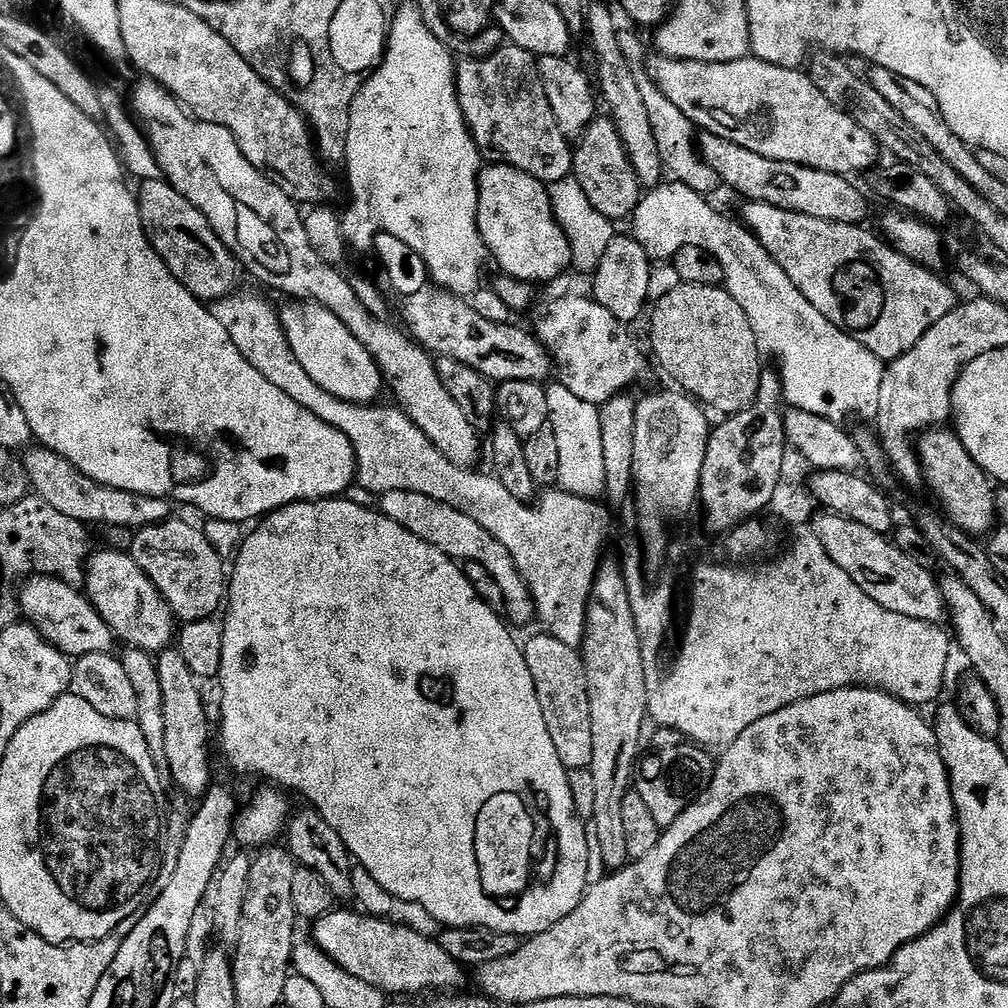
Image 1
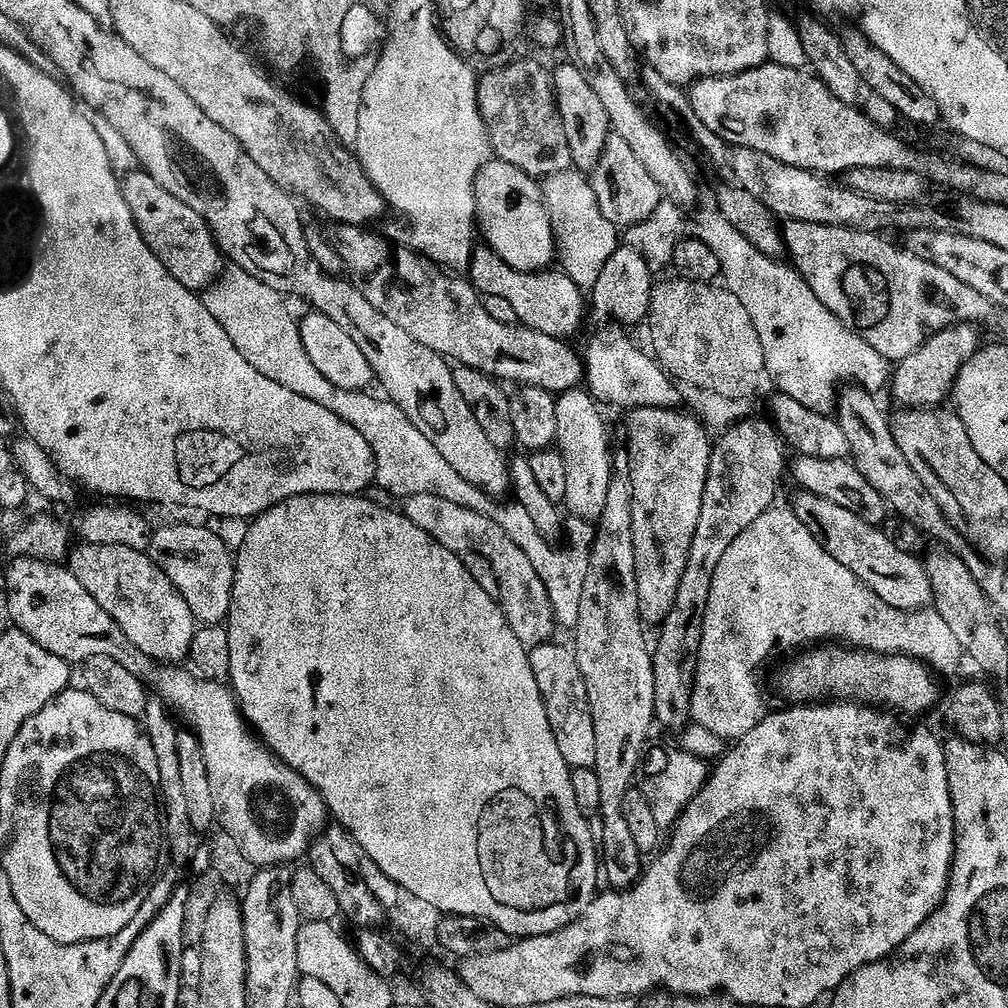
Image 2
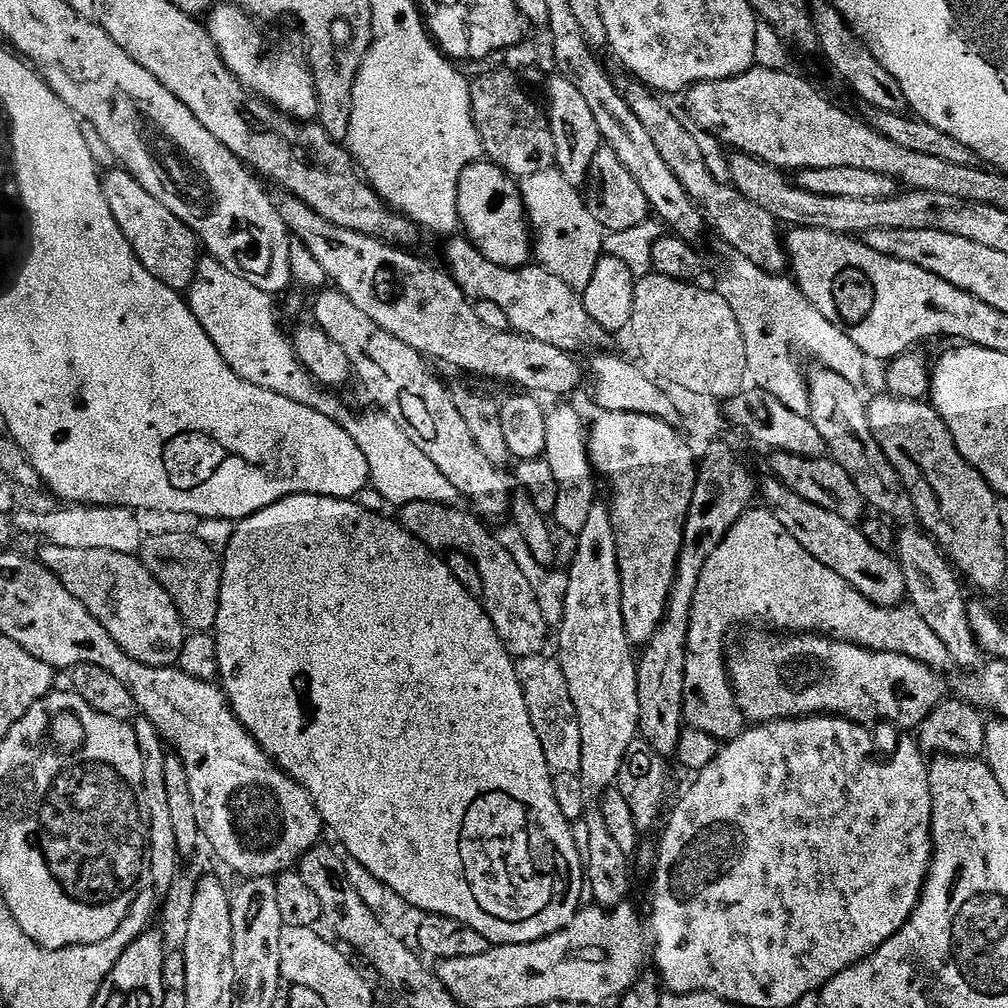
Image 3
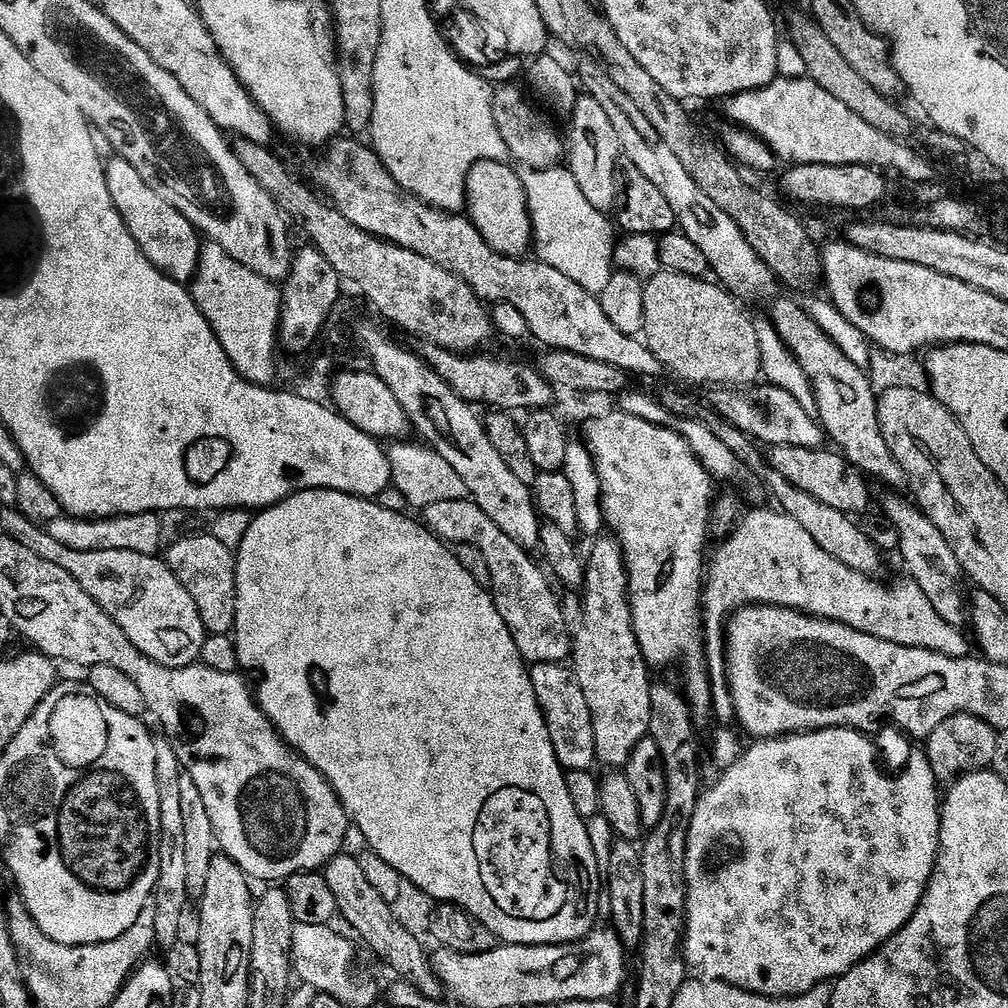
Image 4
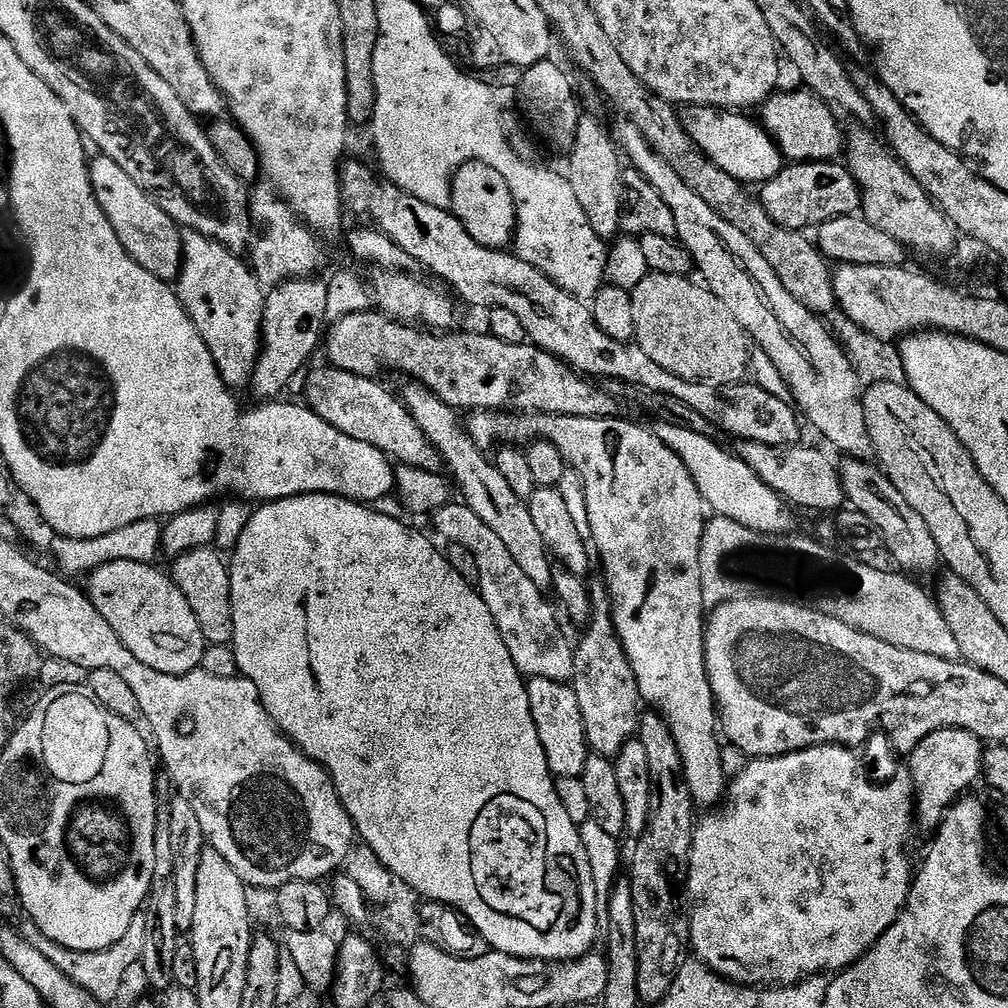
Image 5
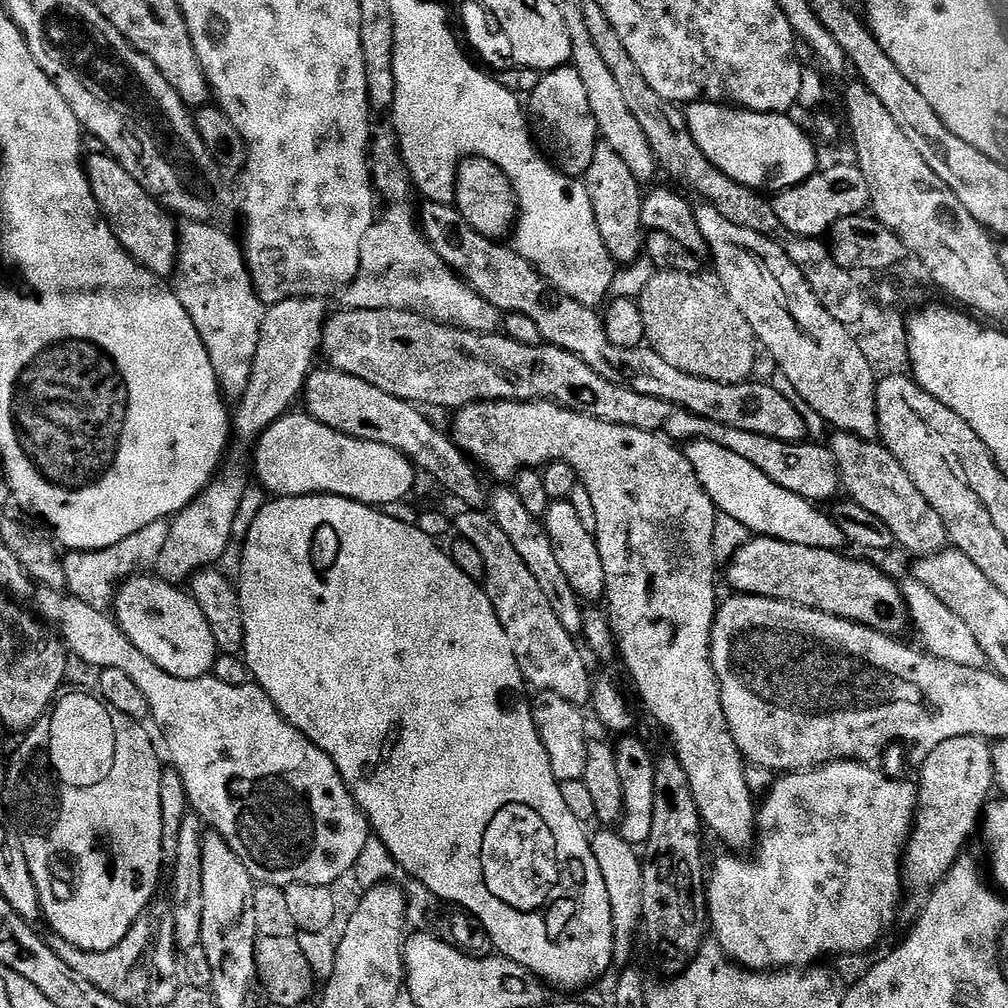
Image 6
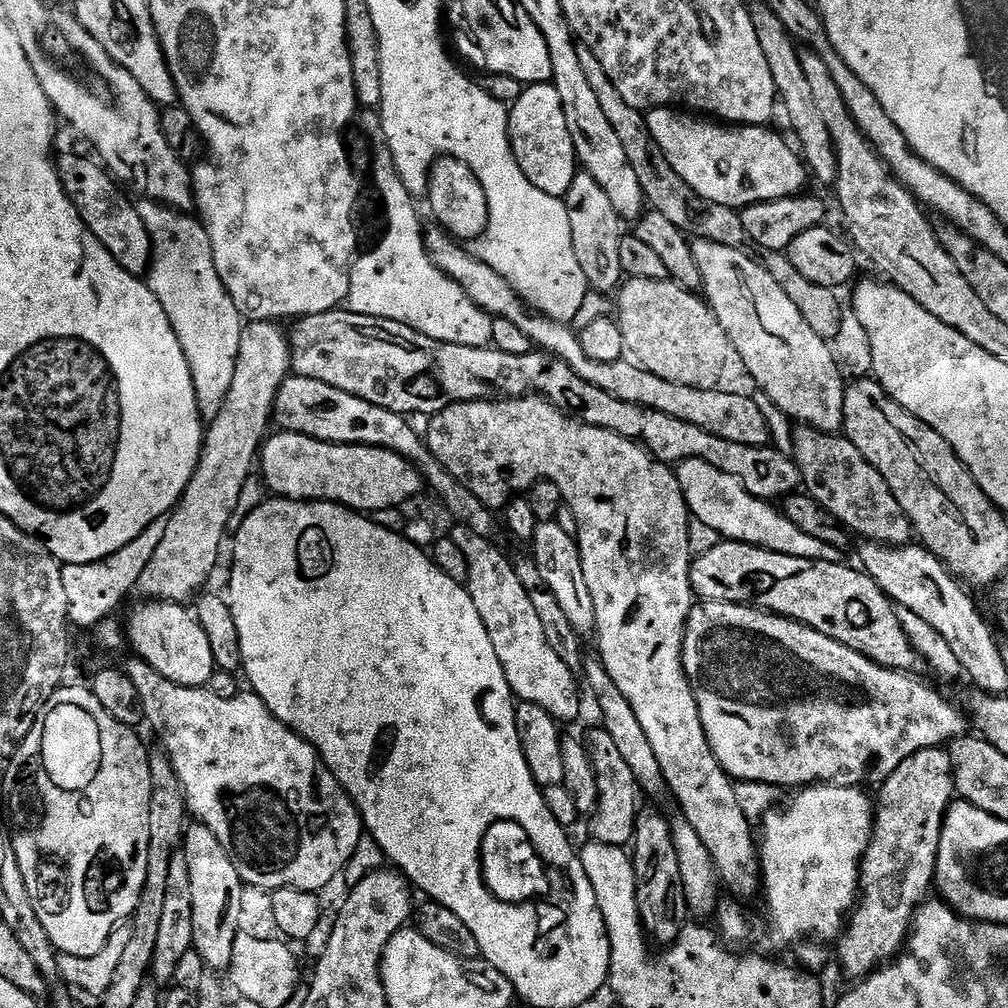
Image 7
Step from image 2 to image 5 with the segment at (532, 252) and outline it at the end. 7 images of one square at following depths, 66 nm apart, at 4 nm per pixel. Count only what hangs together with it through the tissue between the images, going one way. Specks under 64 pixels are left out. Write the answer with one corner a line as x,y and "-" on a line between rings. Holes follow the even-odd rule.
469,159
456,171
456,176
452,180
452,215
456,216
466,226
470,238
487,248
504,250
513,243
516,230
516,210
514,198
511,196
510,188
506,184
506,178
493,167
484,165
481,160

